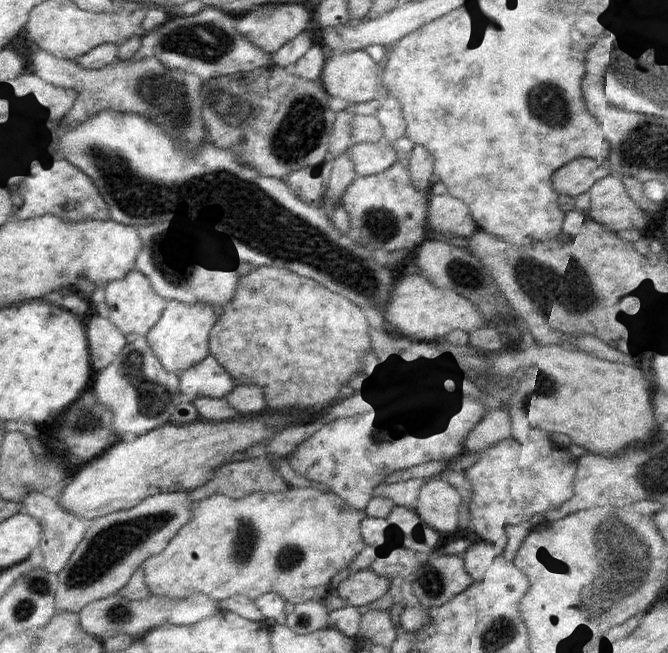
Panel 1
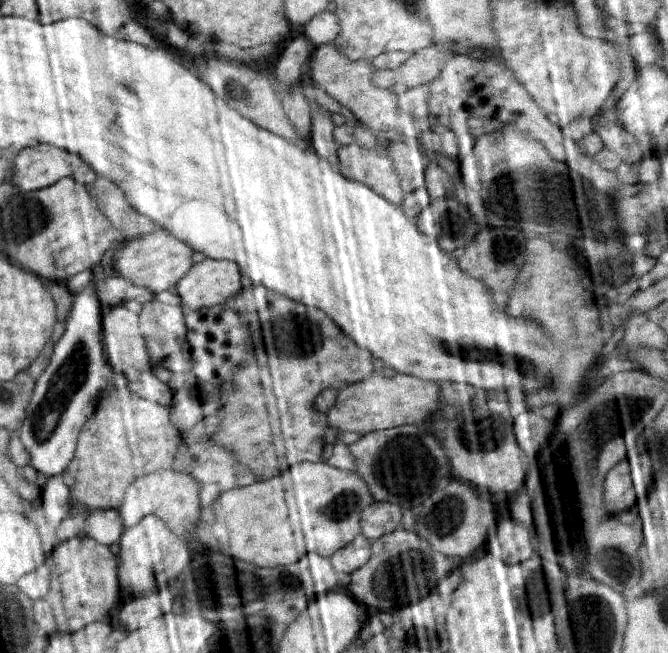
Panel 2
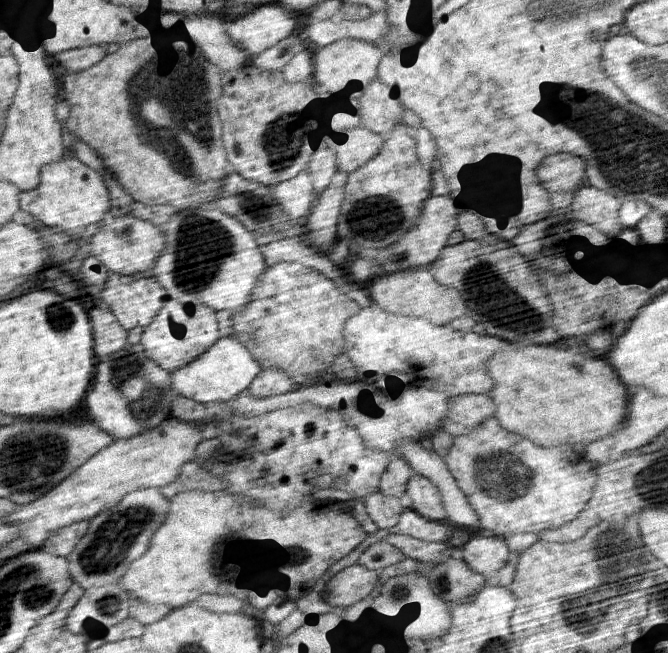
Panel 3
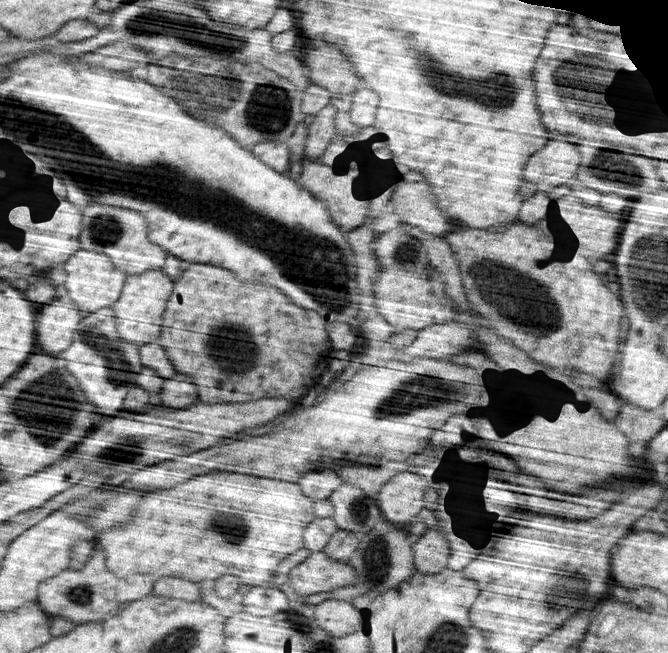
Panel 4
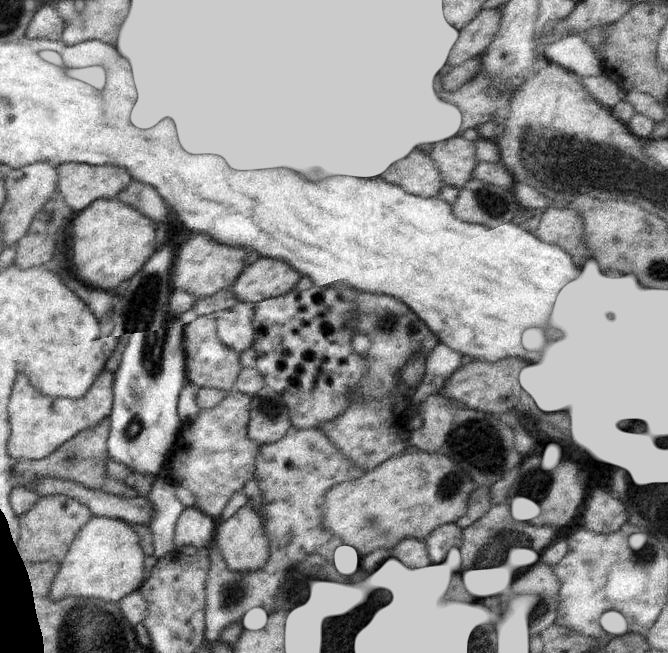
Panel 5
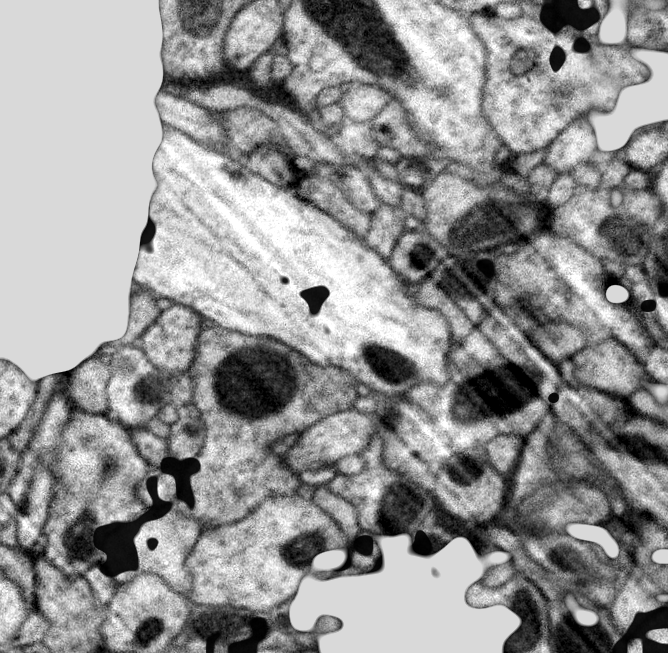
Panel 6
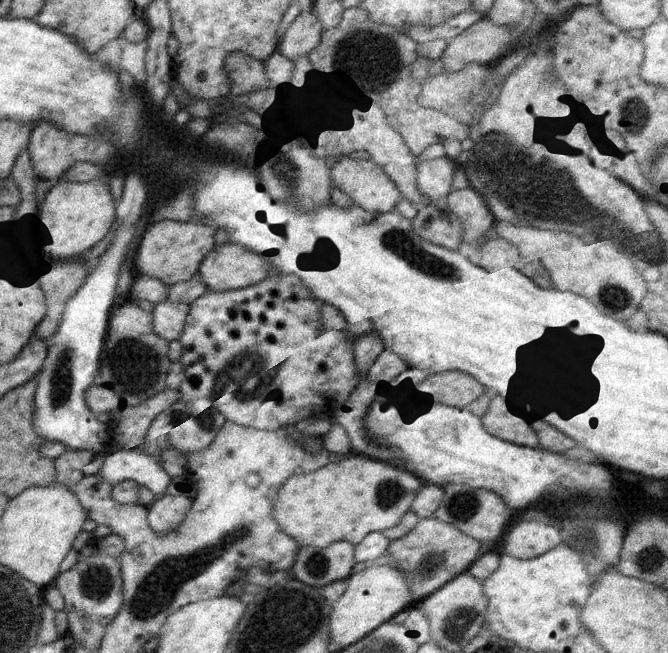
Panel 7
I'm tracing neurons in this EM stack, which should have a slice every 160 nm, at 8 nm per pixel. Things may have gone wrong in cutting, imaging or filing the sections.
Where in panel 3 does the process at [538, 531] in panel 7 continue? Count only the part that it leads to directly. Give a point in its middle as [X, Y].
[486, 555]

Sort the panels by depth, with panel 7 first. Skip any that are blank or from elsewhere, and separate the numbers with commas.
7, 5, 2, 6, 4, 1, 3

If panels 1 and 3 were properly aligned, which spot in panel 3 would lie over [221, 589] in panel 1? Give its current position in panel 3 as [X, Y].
[223, 579]

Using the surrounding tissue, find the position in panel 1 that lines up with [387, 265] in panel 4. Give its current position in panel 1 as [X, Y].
[430, 271]

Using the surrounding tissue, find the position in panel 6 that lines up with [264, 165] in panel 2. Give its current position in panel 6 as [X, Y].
[229, 205]

